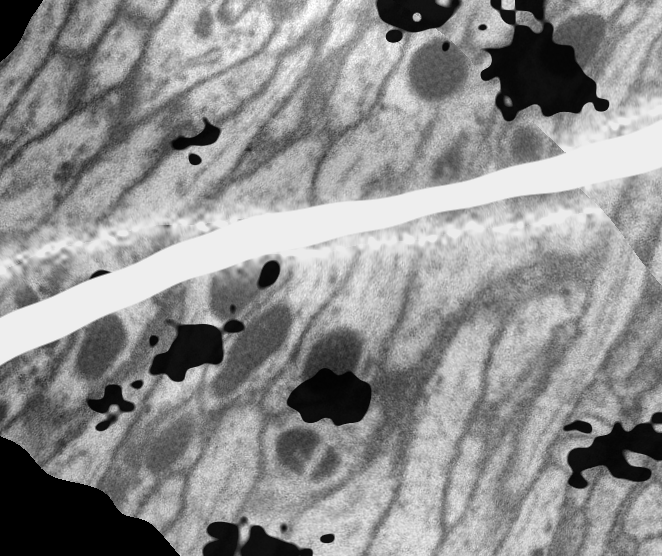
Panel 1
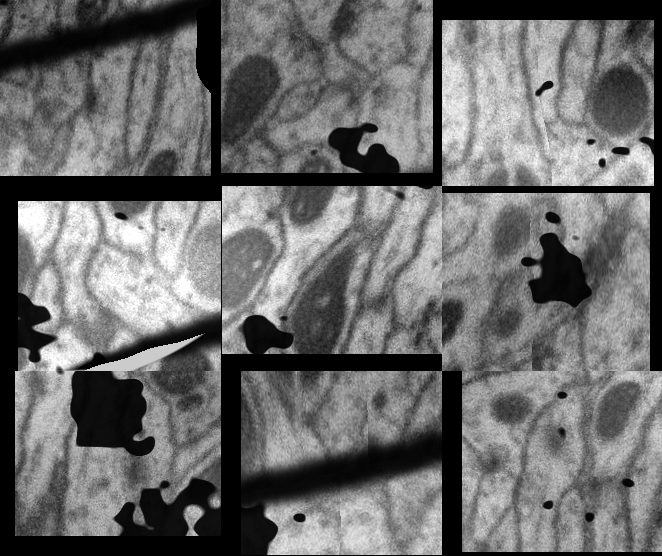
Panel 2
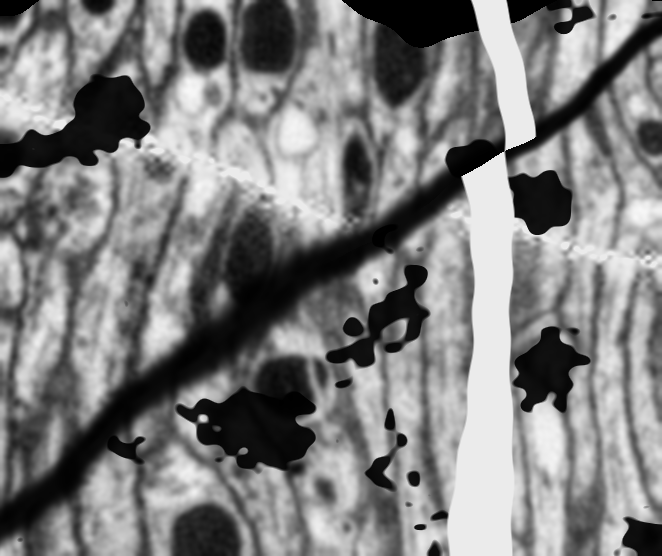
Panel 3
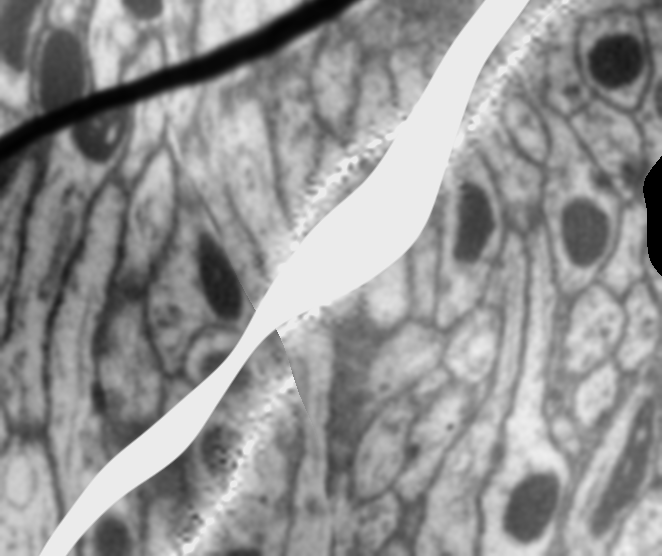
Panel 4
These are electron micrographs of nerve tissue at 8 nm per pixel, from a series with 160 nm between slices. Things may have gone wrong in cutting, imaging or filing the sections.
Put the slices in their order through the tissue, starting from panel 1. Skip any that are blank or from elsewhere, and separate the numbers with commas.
1, 3, 4, 2

